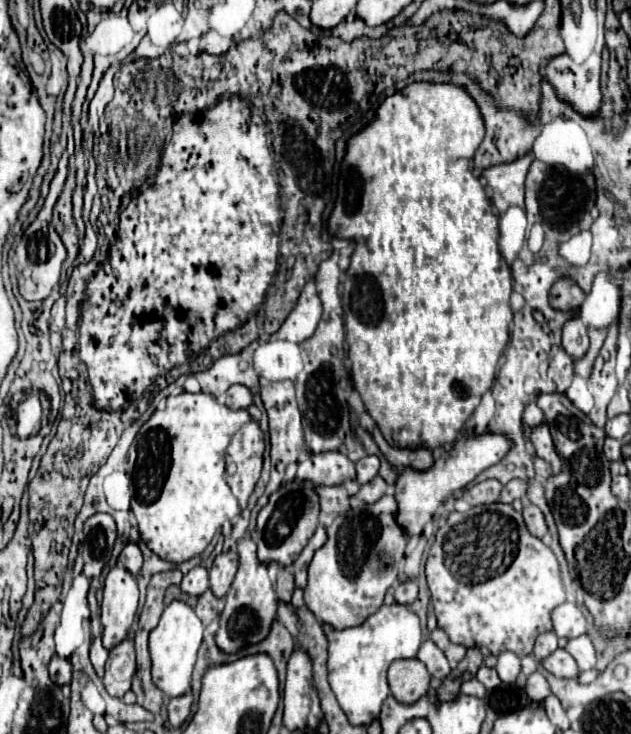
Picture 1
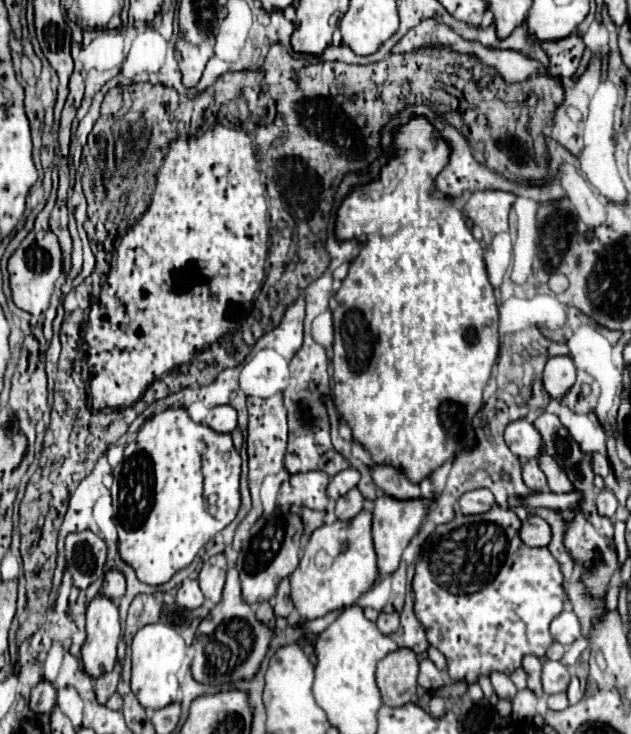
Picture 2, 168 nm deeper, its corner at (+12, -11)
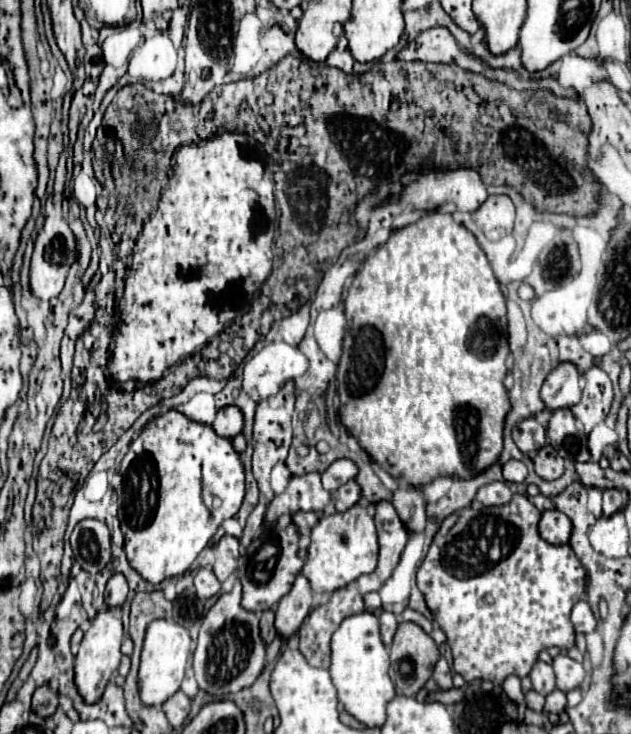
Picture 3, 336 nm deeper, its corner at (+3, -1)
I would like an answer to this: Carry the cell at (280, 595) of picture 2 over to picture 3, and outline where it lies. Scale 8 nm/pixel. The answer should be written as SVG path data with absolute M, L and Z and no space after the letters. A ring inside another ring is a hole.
M299 574L293 582L293 590L281 598L275 608L275 630L283 642L297 634L301 624L307 620L313 606L313 590L309 580Z

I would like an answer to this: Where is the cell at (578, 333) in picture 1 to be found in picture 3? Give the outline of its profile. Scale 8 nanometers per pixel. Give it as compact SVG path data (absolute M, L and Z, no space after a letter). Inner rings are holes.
M563 362L545 380L541 388L541 400L545 402L545 408L553 412L557 408L575 406L579 398L581 398L581 374L573 364Z

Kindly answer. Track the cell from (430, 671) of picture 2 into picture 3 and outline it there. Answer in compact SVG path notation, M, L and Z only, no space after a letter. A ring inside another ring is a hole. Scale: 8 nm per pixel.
M441 656L439 662L435 664L435 670L433 670L433 680L437 682L437 686L441 690L449 690L453 688L453 682L451 682L451 668L447 664L447 660Z

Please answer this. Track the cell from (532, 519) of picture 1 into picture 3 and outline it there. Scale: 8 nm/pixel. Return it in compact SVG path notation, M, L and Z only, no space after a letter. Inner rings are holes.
M559 510L543 512L541 522L539 522L539 534L545 542L567 544L571 538L571 530L573 530L573 524L563 512L559 512Z

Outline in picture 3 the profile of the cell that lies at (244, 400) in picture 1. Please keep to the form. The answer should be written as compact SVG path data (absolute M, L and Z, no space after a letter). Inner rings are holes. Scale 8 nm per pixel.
M227 406L217 412L213 430L223 438L235 438L243 430L243 414L237 406Z

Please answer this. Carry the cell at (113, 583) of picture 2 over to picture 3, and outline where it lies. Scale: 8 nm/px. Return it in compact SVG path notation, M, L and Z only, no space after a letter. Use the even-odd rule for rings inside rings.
M113 574L113 578L107 582L105 604L109 608L121 608L127 600L127 592L129 592L129 586L125 582L125 576L123 574Z

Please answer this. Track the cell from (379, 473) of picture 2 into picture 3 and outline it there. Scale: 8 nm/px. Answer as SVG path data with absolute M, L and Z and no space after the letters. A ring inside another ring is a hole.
M403 488L393 494L393 506L401 518L401 524L411 532L423 532L425 528L425 500L419 488Z

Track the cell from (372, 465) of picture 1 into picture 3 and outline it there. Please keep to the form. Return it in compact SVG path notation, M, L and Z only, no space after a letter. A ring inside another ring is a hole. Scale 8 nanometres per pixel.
M335 460L321 474L321 482L327 492L333 492L333 490L337 490L337 486L343 486L347 480L355 478L355 474L357 474L357 466L351 460Z

